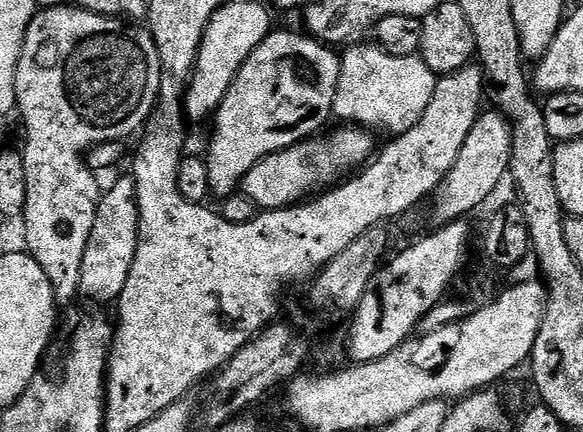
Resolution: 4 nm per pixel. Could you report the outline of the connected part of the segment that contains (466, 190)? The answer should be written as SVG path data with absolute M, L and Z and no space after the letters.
M495 110L481 111L474 122L474 130L470 130L462 150L458 153L458 160L434 193L431 201L433 225L443 226L456 220L464 220L475 208L482 207L499 190L500 183L506 180L511 149L511 123Z

